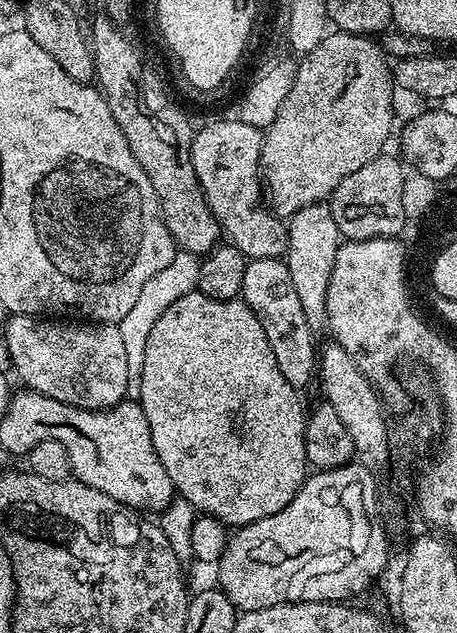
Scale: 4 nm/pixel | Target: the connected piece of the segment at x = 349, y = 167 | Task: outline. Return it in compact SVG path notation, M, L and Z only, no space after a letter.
M333 31L305 58L300 58L295 83L291 83L291 91L287 91L287 99L283 99L283 107L279 107L279 115L275 115L268 129L264 130L261 142L259 176L264 185L263 197L278 217L288 219L303 207L332 197L333 189L339 187L347 175L359 171L363 163L371 163L371 159L381 156L388 146L385 144L393 129L395 86L387 54L378 42L376 45L373 41L376 40L369 35Z

